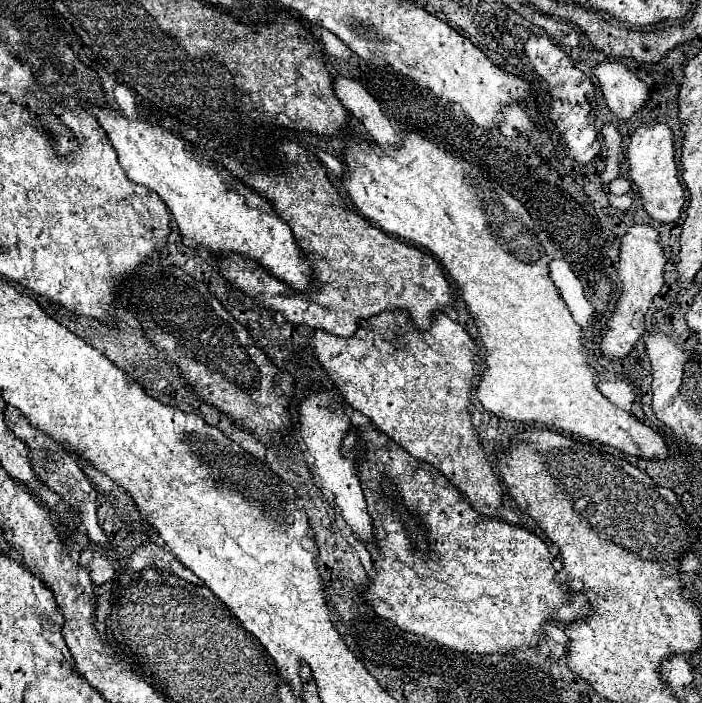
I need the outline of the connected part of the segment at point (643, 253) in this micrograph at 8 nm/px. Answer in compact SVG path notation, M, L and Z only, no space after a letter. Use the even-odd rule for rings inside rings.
M641 225L641 237L637 237L633 241L633 253L621 255L621 249L619 249L617 275L623 283L623 293L621 293L621 301L619 301L617 311L609 319L609 329L607 329L607 335L603 337L603 343L601 343L601 351L605 357L611 357L611 359L625 357L644 333L645 313L651 305L651 299L663 287L665 263L667 263L667 259L665 259L663 247L659 245L659 231L651 225Z

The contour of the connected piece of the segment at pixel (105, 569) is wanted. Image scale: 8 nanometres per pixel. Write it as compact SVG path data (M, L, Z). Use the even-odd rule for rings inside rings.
M83 549L81 551L81 565L85 567L89 567L91 569L91 573L93 573L93 583L95 585L101 585L101 583L107 583L107 581L111 581L113 579L113 575L115 575L115 567L113 567L113 563L111 563L111 559L107 557L107 555L103 555L101 551L91 551L89 553L89 549Z

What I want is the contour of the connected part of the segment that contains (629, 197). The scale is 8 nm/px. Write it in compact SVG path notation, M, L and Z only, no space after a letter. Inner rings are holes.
M609 193L609 203L617 209L629 209L633 205L633 193L623 193L623 195L611 195Z

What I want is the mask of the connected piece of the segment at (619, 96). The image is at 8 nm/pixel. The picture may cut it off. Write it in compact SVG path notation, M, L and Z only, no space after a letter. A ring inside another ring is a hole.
M607 59L593 67L593 75L597 75L607 105L617 117L631 119L643 109L649 97L649 87L625 63Z

